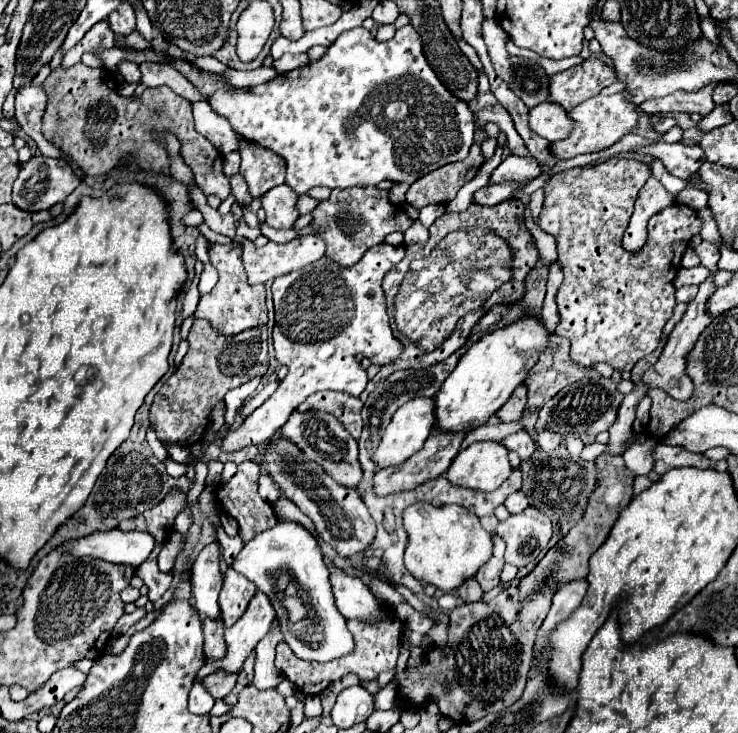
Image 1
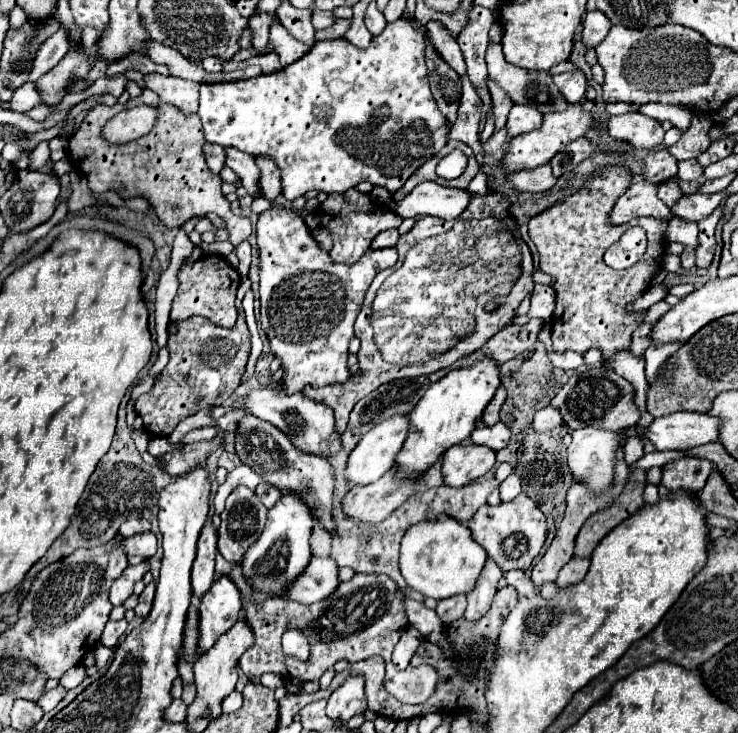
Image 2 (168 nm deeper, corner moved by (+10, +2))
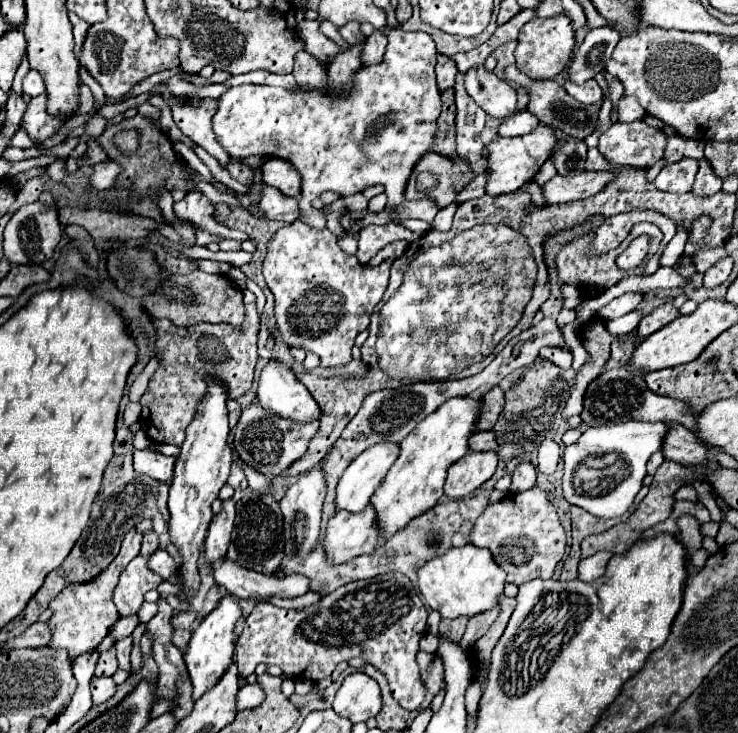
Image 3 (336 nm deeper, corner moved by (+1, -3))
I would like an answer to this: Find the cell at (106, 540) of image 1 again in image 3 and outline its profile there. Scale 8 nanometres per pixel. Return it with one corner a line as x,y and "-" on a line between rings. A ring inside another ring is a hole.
157,549
149,559
149,567
151,567
151,571
155,571
157,575
161,575
167,581
167,579
179,575
179,567
181,565
167,551

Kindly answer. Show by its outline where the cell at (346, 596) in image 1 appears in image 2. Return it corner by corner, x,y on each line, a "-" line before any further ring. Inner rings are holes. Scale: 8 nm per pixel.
312,558
302,576
286,590
284,598
300,604
314,604
334,594
340,586
338,564
332,558

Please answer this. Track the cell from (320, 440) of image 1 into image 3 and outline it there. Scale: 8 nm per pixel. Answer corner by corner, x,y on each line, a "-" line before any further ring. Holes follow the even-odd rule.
269,361
261,369
257,395
263,407
293,421
305,423
311,419
319,419
321,415
315,399
295,379
293,371
281,361

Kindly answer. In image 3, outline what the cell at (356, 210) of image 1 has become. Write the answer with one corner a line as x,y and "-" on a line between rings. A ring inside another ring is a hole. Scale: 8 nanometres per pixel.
389,223
389,225
369,225
359,233
359,251
357,251
357,259
359,263
367,263
373,255
377,255
377,251
381,251
385,245
393,243
393,241
415,241
419,239
415,233
411,233
409,229
405,229
399,223

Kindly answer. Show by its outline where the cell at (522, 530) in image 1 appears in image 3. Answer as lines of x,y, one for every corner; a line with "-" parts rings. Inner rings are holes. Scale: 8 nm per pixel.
539,487
517,495
509,491
501,501
489,503
475,521
471,543
489,549
493,561
507,573
507,581
517,587
537,577
551,579
557,563
565,555
565,531
557,519
555,507

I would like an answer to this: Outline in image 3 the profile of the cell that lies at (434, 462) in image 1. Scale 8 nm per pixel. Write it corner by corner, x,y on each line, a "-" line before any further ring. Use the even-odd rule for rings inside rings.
367,505
361,513
347,513
347,511
339,511
335,517
329,519
325,537
321,539
323,551
327,555
327,561
333,565
343,565
359,555
369,555
375,547
377,547
377,533
373,531
375,527
375,511
371,505

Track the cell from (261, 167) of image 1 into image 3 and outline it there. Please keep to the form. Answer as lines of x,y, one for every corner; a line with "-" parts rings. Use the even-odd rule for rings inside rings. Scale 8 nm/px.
267,159
263,165
263,183
269,183
287,197
297,197
301,193
299,171
285,159

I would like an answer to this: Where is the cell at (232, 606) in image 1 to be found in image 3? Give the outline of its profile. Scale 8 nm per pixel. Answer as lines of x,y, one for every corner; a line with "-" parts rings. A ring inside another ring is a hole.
225,595
219,607
209,613
193,631
193,637
183,651
183,659
193,683
193,701
197,701
203,693
207,693
227,671
227,667
233,663
233,653
235,653
235,643
233,643
233,629
235,623
241,617
241,609
237,601
231,595

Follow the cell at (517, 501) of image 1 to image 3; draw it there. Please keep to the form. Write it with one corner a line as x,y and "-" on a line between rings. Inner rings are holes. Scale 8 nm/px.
521,463
511,473
511,491
521,493
521,491
535,487
535,475
537,475
537,471
535,471
533,463

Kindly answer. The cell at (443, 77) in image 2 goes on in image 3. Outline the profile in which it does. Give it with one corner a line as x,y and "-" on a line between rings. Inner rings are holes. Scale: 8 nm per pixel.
447,89
441,95
441,115
439,115
439,131
435,135
435,147
431,147
433,153
439,153
443,157
455,159
455,93
453,89

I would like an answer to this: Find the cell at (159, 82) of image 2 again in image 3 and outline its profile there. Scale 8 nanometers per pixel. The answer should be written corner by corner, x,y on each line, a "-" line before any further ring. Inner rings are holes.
203,99
199,107
191,107
185,103
173,103
173,121
177,127
187,135
191,141
195,141
199,147
203,147
209,155
213,155
221,167
227,167
229,155
219,147
215,133
211,131
211,119
215,115
217,101
215,99

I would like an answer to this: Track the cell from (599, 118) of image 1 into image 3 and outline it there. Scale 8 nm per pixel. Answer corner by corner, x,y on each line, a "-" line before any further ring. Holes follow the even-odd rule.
539,125
535,131
523,135
523,137
511,137
511,139
495,139
491,145
485,145
483,151
487,153
487,185
485,193
491,197
517,191
521,185
529,183
541,169
541,165
547,161
551,149
555,147
557,139
551,127

